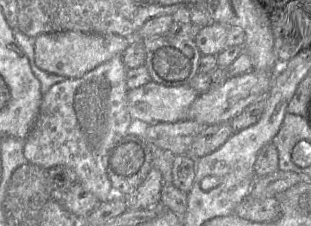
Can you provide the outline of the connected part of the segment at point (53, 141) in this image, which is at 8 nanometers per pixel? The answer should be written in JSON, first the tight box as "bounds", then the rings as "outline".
{"bounds":[23,54,133,203],"outline":[[[116,54],[80,78],[65,79],[54,84],[42,96],[37,121],[26,138],[23,151],[28,162],[44,169],[60,165],[71,168],[80,178],[83,187],[101,203],[116,195],[107,175],[107,155],[113,146],[128,134],[128,128],[133,121],[126,106],[126,71],[122,54]]]}

